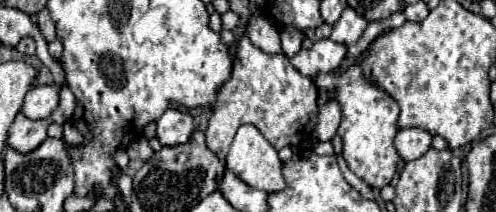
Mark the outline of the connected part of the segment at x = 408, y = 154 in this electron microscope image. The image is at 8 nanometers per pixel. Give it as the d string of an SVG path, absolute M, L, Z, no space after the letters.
M410 127L410 129L400 129L394 137L396 151L404 161L414 161L422 157L432 143L432 135L426 129L420 127Z

